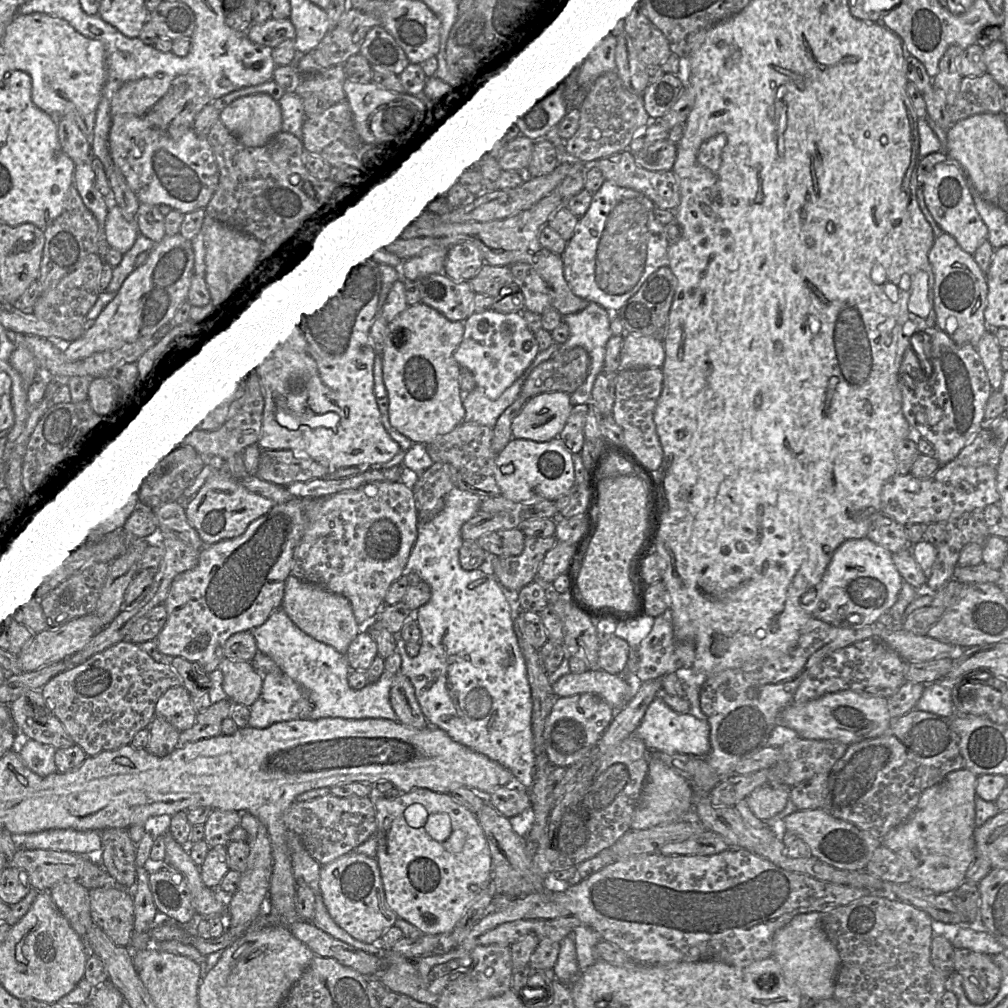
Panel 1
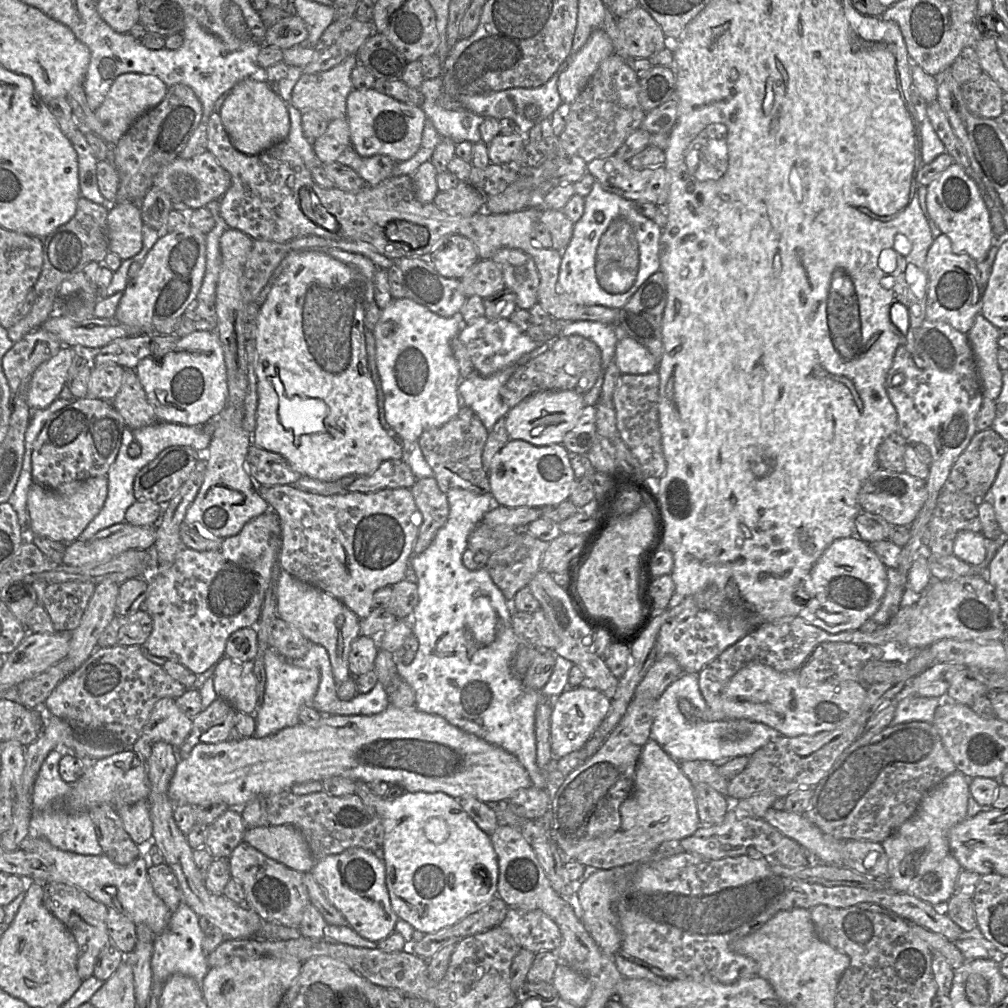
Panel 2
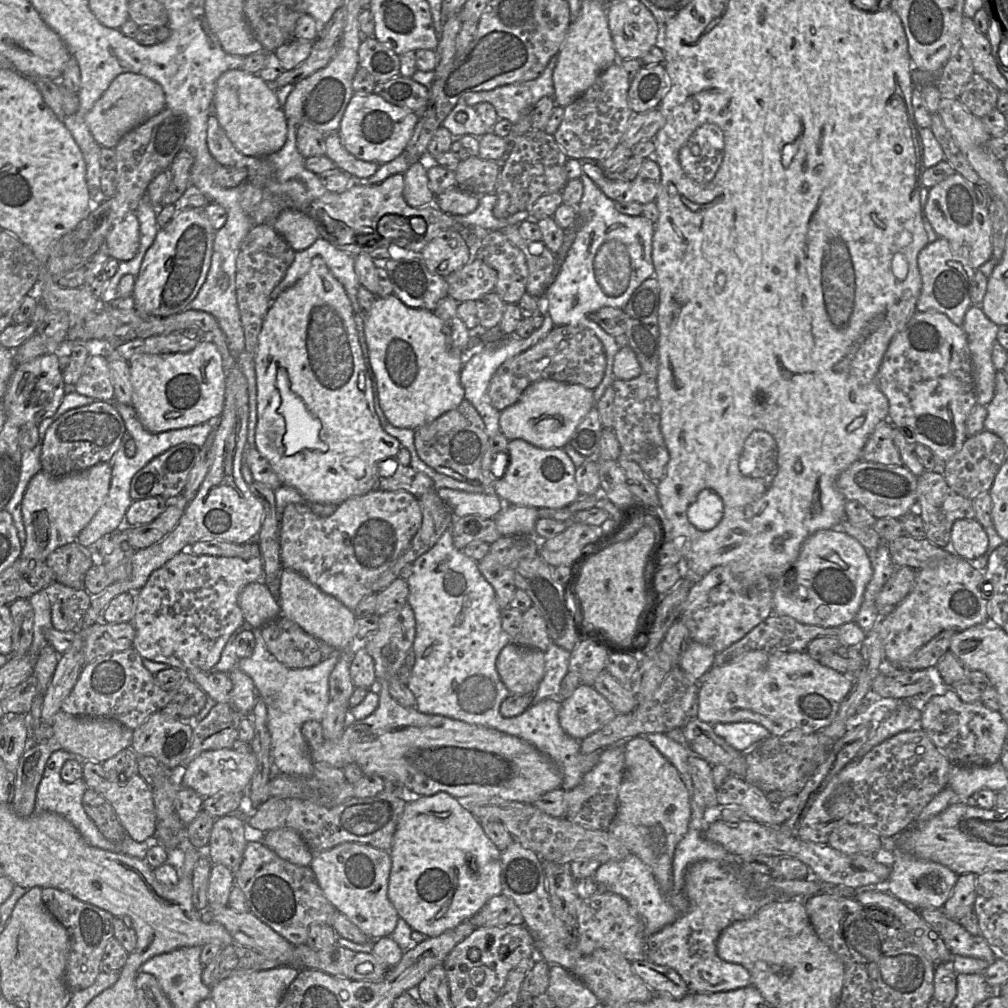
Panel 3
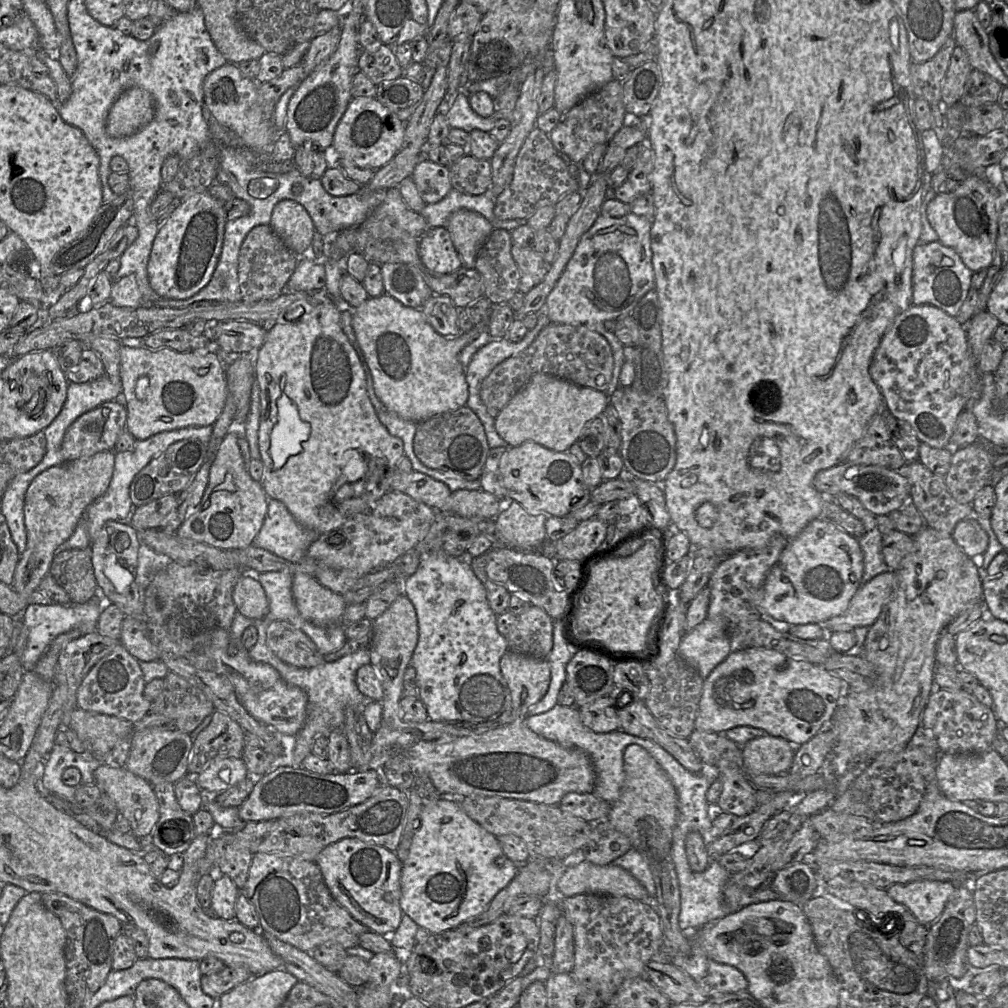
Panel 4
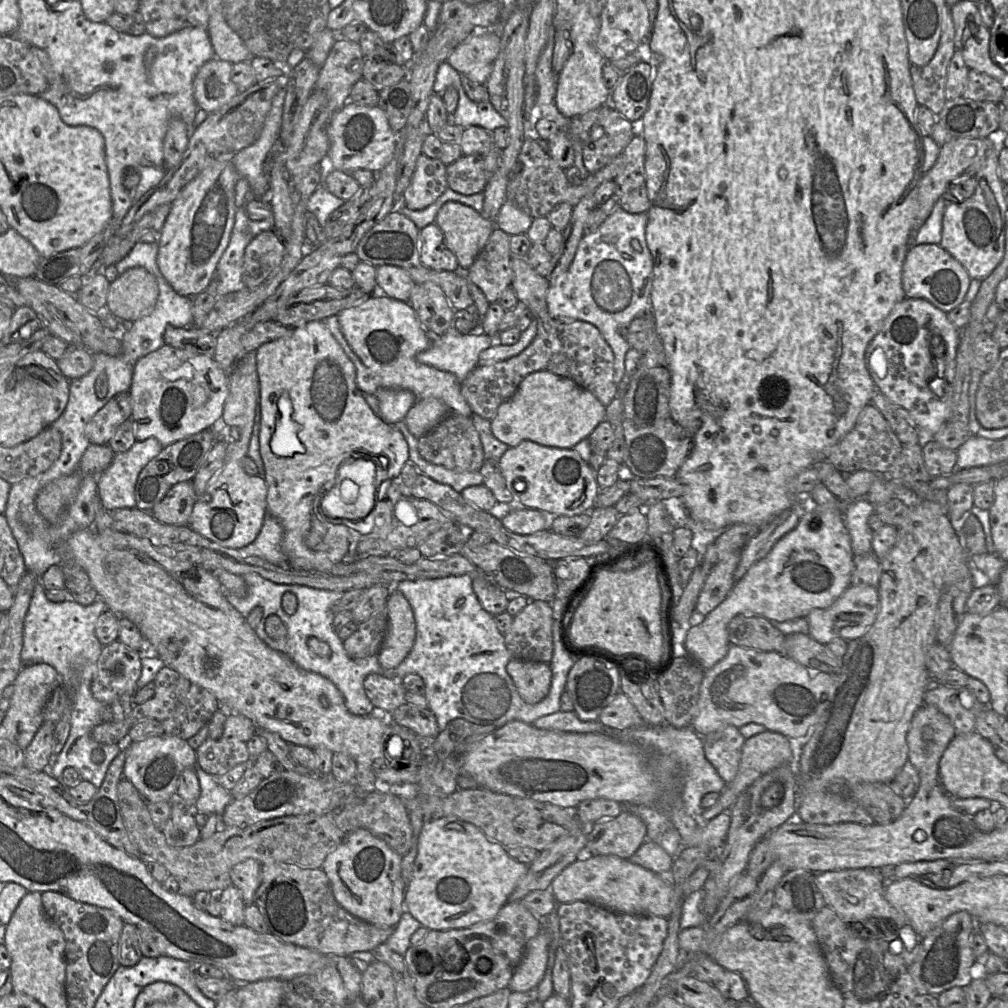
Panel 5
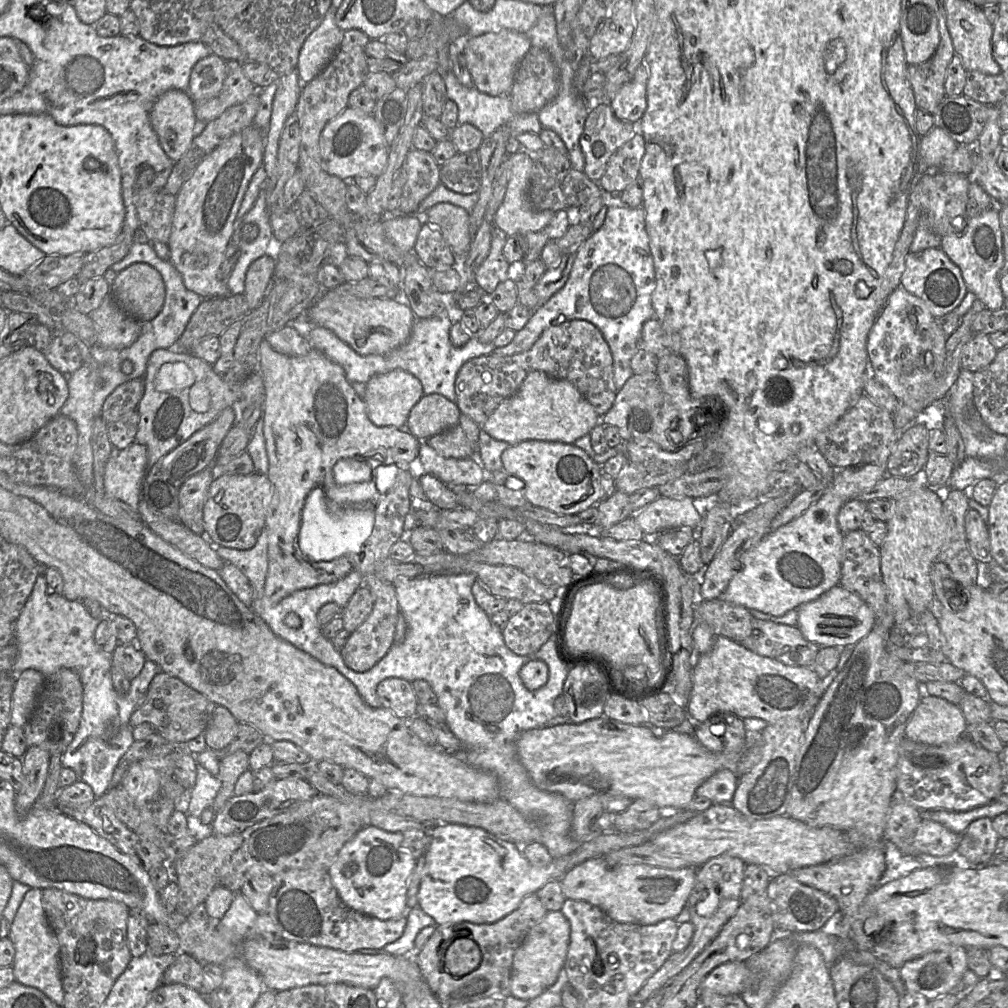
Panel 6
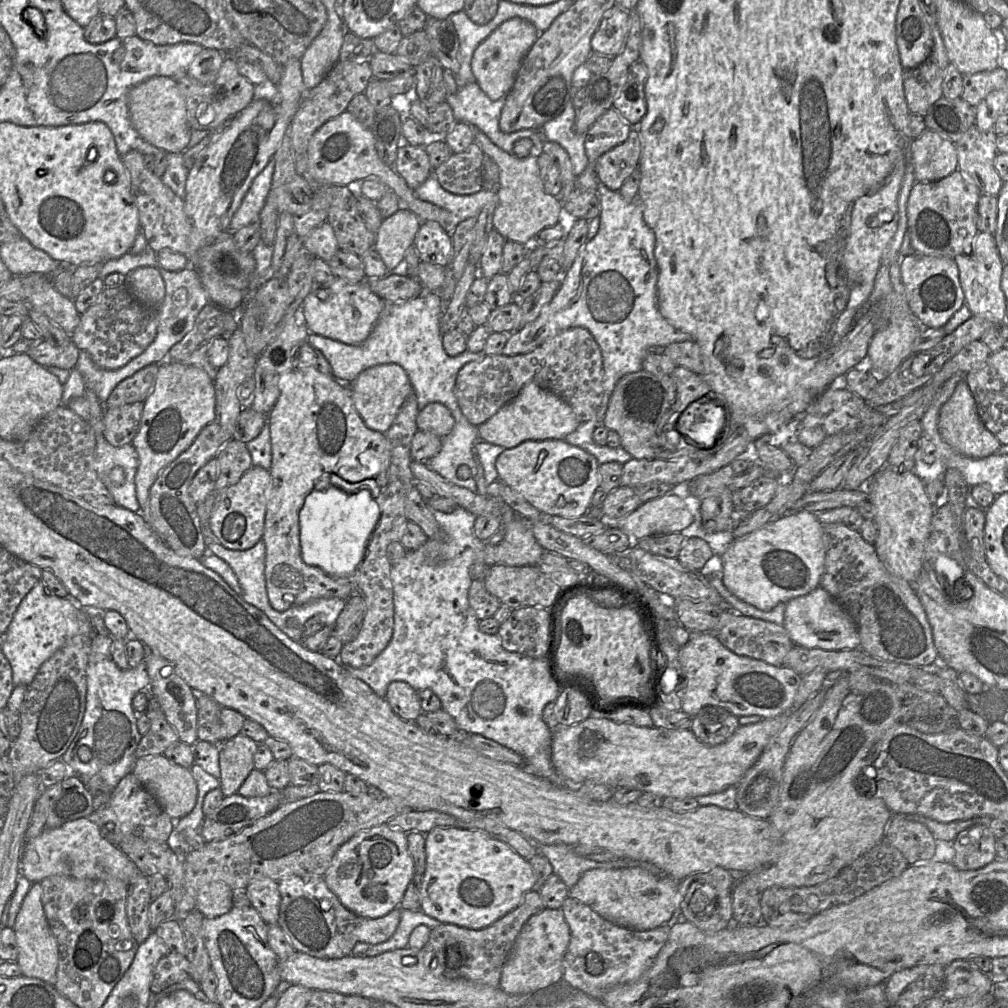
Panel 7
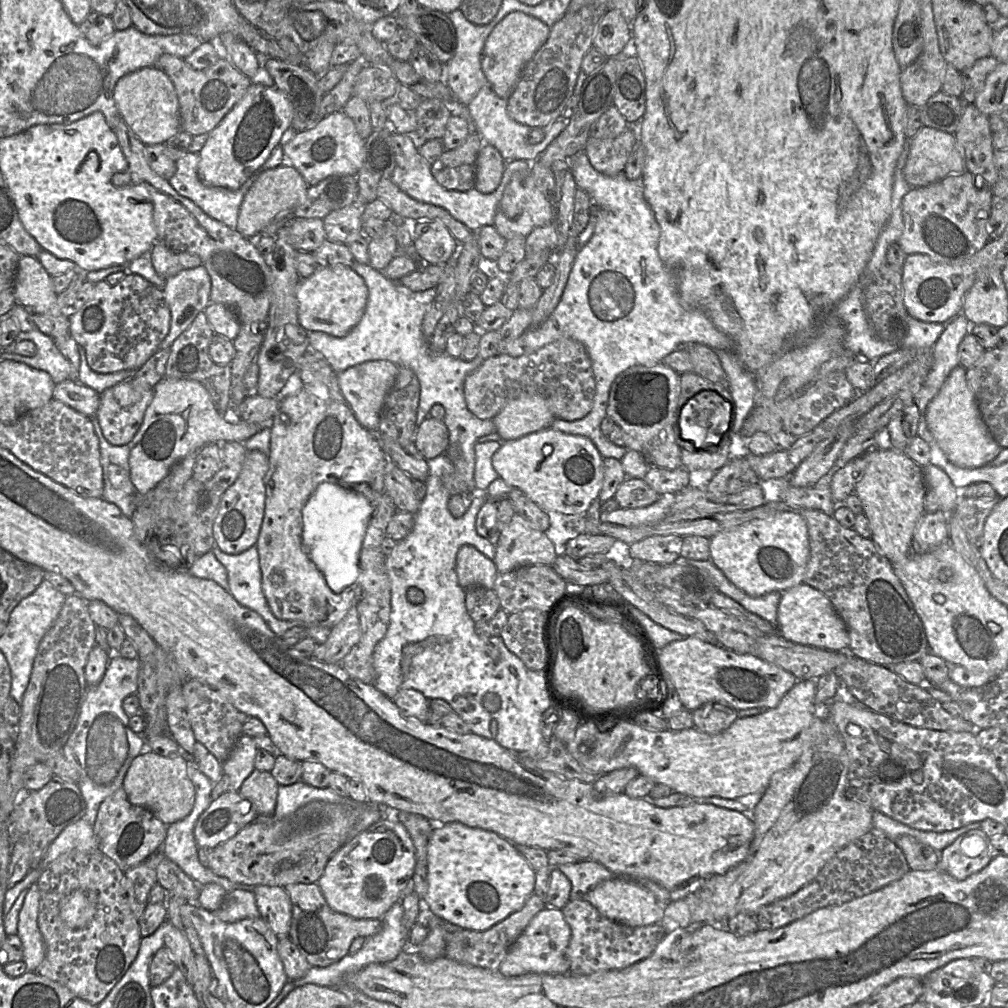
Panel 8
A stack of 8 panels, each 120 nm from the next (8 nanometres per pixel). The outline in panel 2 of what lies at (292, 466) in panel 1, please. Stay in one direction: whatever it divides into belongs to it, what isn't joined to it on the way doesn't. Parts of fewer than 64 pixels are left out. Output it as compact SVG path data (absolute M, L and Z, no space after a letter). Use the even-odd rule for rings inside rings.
M252 443L248 448L247 470L256 484L265 486L293 485L302 476L280 454Z

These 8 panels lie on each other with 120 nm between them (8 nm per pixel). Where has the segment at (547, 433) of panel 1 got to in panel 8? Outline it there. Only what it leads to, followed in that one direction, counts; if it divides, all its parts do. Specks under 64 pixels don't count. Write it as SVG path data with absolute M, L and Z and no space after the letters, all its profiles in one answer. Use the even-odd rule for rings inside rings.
M528 394L508 403L492 422L495 433L506 442L549 428L554 419L541 397Z

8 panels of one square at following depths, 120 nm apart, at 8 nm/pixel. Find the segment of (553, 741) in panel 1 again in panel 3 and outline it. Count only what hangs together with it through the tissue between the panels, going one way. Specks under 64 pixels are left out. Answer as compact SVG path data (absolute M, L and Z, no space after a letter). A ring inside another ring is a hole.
M581 683L572 695L560 701L559 723L569 736L582 740L601 729L617 716L610 702L591 685Z

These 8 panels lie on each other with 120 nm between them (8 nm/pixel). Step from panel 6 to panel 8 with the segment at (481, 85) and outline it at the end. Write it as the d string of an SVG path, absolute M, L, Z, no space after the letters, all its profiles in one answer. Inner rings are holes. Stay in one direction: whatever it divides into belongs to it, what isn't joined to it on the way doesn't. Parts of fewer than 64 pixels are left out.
M522 12L509 13L494 27L485 41L481 68L497 96L505 100L511 96L525 65L547 41L549 33L549 26Z

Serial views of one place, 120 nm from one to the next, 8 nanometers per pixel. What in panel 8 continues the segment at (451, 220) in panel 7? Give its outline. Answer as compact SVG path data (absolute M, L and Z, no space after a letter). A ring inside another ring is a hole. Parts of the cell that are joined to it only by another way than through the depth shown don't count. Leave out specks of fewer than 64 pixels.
M344 112L332 113L315 127L293 133L283 145L285 165L293 166L309 186L333 175L357 175L364 161L364 142L355 124Z

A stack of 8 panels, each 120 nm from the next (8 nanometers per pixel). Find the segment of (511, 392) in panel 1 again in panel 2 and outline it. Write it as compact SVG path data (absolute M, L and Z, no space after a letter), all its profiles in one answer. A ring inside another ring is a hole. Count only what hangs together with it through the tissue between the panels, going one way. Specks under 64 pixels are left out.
M513 364L490 376L473 372L459 383L462 403L477 414L489 432L511 409L502 401L500 389L518 368L517 364Z

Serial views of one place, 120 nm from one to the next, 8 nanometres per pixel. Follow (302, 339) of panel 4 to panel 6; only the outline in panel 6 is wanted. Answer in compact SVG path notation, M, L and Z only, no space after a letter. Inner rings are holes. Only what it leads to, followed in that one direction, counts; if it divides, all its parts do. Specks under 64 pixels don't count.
M264 338L260 344L259 348L259 369L258 372L262 375L264 382L264 402L263 402L263 416L264 416L264 437L266 444L266 451L269 460L268 478L271 483L271 493L267 499L266 508L266 530L268 533L268 573L266 576L265 583L265 603L267 605L276 605L282 599L290 595L291 593L305 589L318 586L320 584L329 584L343 579L351 571L352 567L346 557L341 556L335 558L331 561L320 561L315 562L307 557L305 557L298 548L298 534L301 528L302 522L302 511L305 504L305 500L309 493L317 488L322 487L324 490L325 486L331 486L332 483L332 469L334 465L340 460L345 458L361 458L370 461L380 461L383 466L391 466L396 464L409 465L411 462L415 461L419 455L419 448L421 445L421 440L413 436L405 428L396 428L395 426L378 427L374 425L366 412L366 405L362 398L360 398L355 390L353 389L351 383L347 380L343 368L328 358L321 351L312 348L307 355L304 356L288 356L281 354L274 350L271 345Z

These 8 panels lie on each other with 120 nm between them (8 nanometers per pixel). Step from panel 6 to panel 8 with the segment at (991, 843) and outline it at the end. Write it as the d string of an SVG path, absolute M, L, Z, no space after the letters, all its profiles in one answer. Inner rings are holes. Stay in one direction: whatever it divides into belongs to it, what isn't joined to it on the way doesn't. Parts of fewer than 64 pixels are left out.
M974 829L940 852L939 868L957 880L964 880L984 869L992 858L990 837L981 829Z

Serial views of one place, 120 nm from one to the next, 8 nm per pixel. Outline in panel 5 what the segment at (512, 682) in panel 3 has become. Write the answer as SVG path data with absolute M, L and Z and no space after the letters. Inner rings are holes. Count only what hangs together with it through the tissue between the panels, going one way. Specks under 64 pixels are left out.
M512 658L506 671L526 703L537 704L548 695L552 682L552 671L548 663Z

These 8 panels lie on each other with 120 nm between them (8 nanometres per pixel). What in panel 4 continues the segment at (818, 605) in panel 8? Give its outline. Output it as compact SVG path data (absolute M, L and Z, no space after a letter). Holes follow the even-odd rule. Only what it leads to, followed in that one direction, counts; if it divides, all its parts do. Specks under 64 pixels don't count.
M895 571L882 573L860 585L847 610L829 618L822 625L826 633L853 632L856 627L870 627L881 614L896 588Z

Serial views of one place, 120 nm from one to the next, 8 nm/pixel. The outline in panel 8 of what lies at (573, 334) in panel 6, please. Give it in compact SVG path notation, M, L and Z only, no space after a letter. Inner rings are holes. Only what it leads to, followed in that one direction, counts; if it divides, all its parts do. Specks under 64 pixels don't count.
M566 338L529 355L511 357L498 354L484 360L464 381L467 408L481 420L492 419L508 403L528 394L541 397L555 418L571 422L585 417L593 406L595 379L584 345Z

